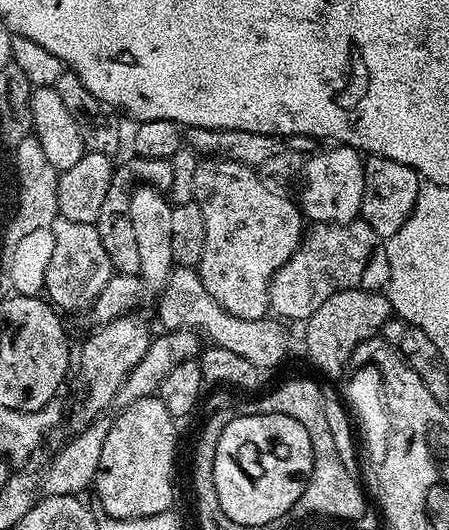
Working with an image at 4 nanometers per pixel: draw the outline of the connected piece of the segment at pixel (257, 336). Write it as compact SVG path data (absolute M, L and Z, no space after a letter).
M176 267L170 277L170 290L160 303L160 317L168 331L182 331L194 327L212 337L211 342L218 347L230 349L230 353L238 353L238 357L246 357L254 366L267 369L276 367L284 359L288 351L288 335L284 332L285 324L276 317L262 319L243 319L234 317L210 293L206 293L206 285L202 285L199 270L191 267Z

